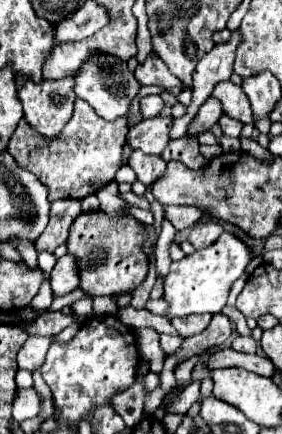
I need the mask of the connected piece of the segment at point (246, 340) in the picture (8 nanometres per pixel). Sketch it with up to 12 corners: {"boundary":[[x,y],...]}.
{"boundary":[[237,337],[231,345],[235,351],[255,353],[253,337]]}

